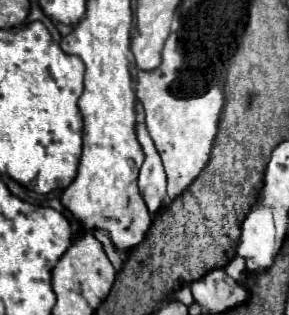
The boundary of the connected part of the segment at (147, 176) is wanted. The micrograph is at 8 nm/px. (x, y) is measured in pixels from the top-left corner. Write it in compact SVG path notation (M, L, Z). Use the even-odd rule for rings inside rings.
M136 103L136 115L138 115L138 141L144 149L144 165L140 169L140 179L138 179L138 187L140 187L140 195L148 207L148 211L154 215L164 199L166 199L166 173L162 169L162 161L160 155L156 153L156 147L152 143L152 139L148 137L148 131L144 129L144 113L140 109L140 103Z

